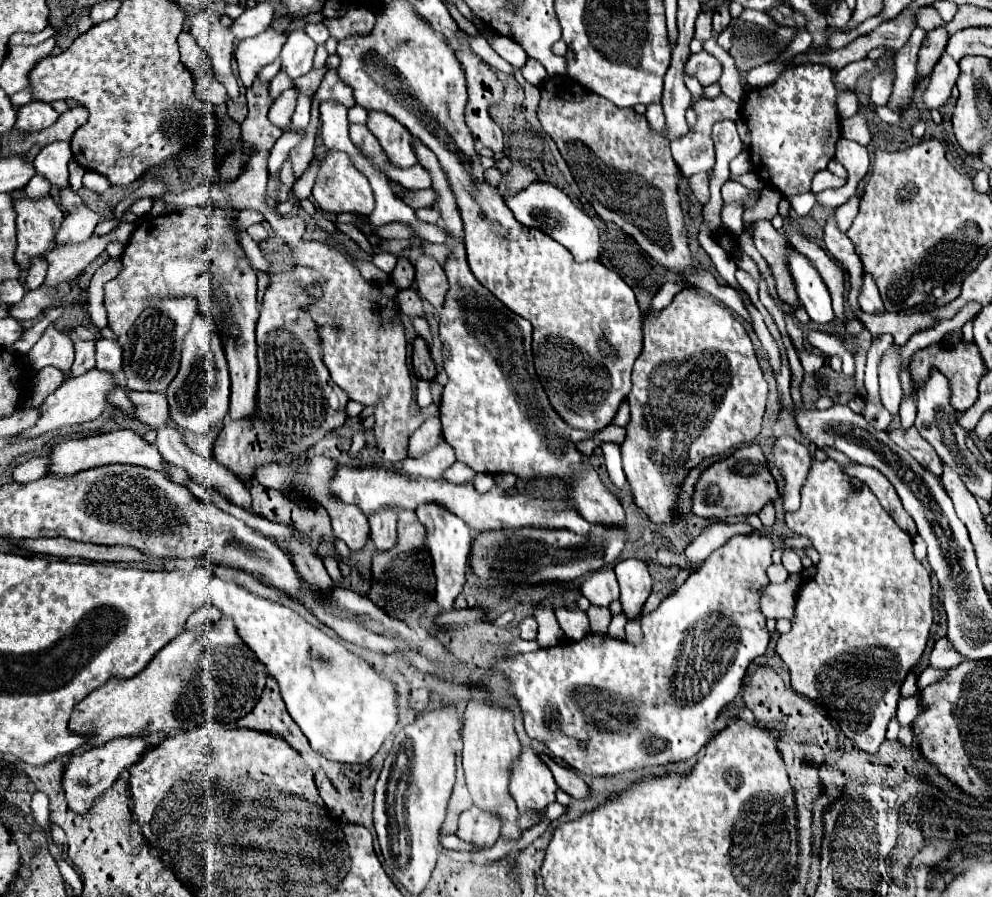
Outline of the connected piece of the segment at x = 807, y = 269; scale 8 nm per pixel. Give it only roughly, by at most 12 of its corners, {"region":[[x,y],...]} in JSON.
{"region":[[790,251],[790,273],[810,319],[834,321],[830,293],[812,263]]}

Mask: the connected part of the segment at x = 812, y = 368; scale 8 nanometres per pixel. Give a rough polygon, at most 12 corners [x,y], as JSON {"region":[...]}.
{"region":[[806,349],[798,357],[809,375],[826,363],[826,359]]}

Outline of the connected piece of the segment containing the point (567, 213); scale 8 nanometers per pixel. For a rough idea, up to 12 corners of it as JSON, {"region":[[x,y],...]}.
{"region":[[535,182],[504,201],[574,261],[600,257],[598,227],[558,187]]}

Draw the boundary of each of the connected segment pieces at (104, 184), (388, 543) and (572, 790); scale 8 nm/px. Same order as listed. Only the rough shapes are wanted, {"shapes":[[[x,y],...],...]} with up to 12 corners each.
{"shapes":[[[86,171],[84,187],[102,193],[110,181],[96,171]],[[396,507],[370,517],[376,549],[392,549],[396,533]],[[540,755],[558,787],[574,799],[588,799],[590,787],[576,771]]]}

